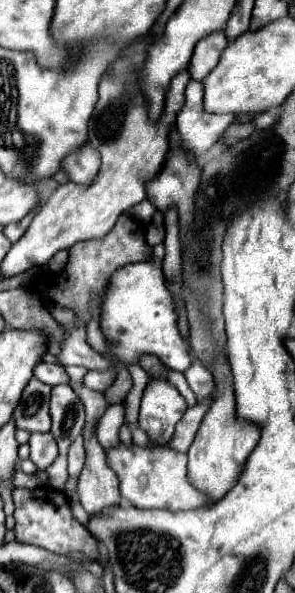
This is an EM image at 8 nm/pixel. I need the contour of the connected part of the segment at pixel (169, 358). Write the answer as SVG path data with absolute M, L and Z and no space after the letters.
M163 244L153 248L153 262L137 262L127 264L109 280L109 288L105 292L105 300L101 304L101 332L107 342L107 350L103 358L109 360L107 370L93 370L85 374L85 386L97 392L105 392L105 386L111 386L117 378L117 362L129 368L131 364L139 364L143 354L157 356L167 368L185 372L191 366L191 356L187 346L177 330L177 314L173 310L173 298L167 290L165 276L161 272L161 260L165 256Z

